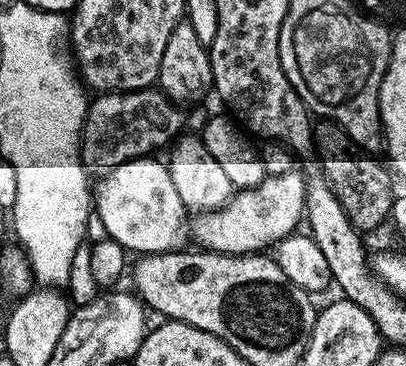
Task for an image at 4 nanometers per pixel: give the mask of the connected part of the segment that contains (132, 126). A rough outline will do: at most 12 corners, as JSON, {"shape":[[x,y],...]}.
{"shape":[[156,87],[93,96],[84,172],[103,175],[181,136]]}

